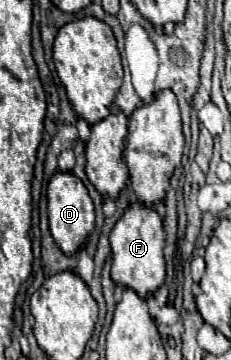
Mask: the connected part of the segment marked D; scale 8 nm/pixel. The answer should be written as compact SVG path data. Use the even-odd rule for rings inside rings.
M57 172L49 182L47 198L49 198L47 210L49 210L51 236L65 256L73 256L87 244L95 228L95 212L93 212L93 202L89 198L89 192L77 176L69 172Z

